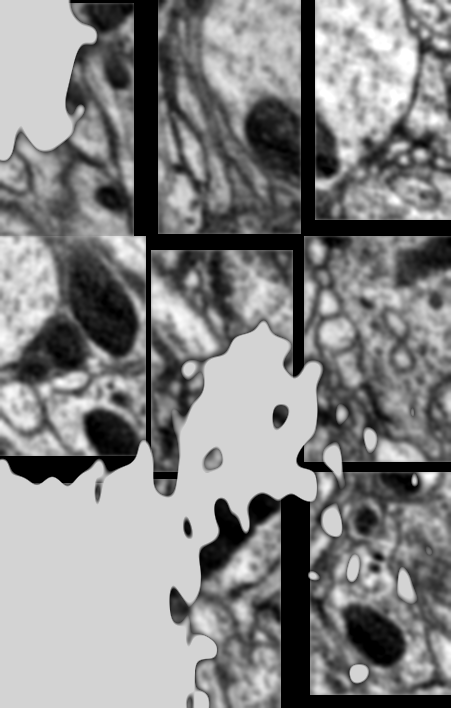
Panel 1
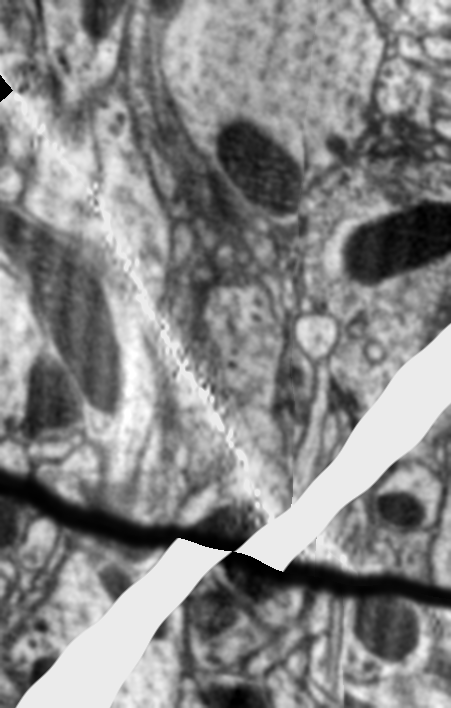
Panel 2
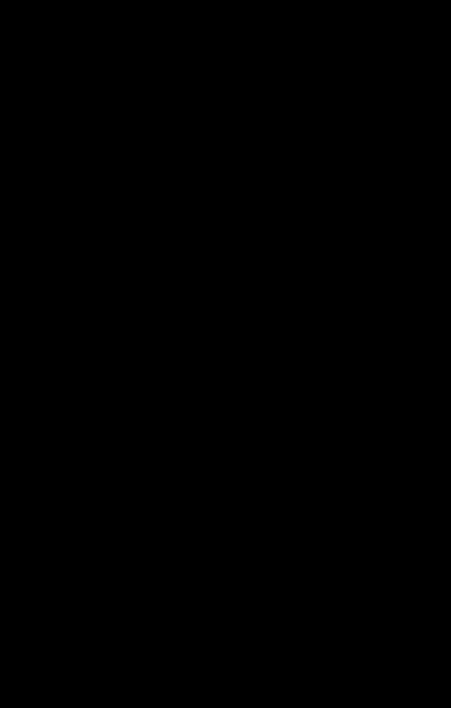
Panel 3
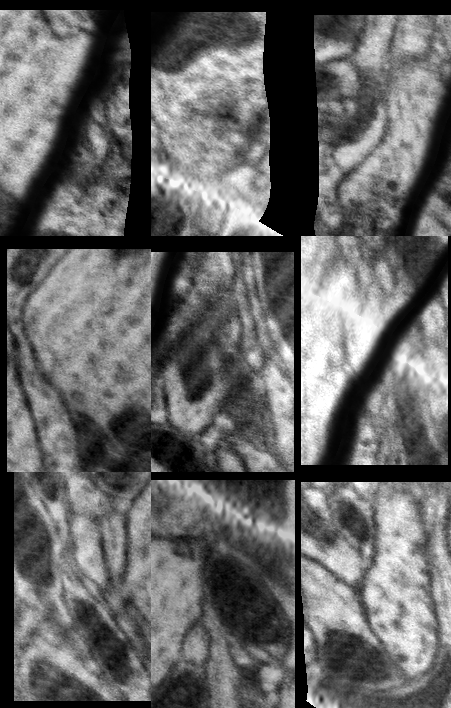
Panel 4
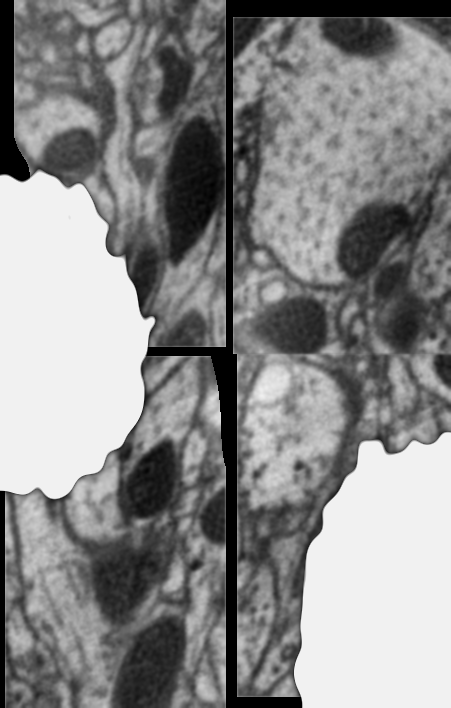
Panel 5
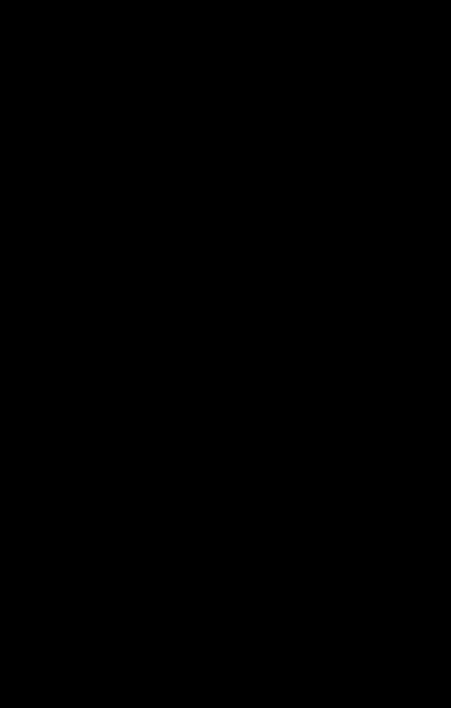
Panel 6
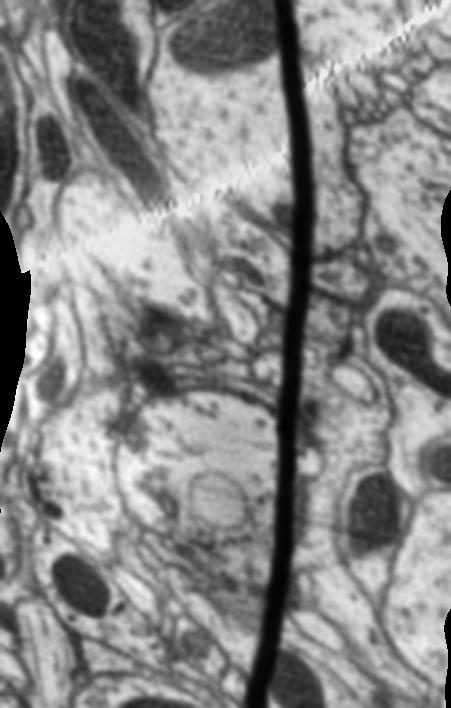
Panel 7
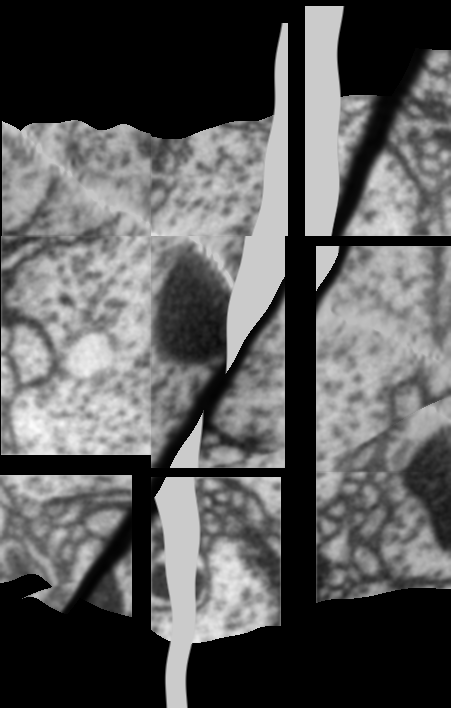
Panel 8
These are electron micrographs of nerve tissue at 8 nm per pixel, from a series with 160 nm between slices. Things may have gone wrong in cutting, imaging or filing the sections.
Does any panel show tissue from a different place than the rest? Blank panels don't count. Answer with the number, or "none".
8

